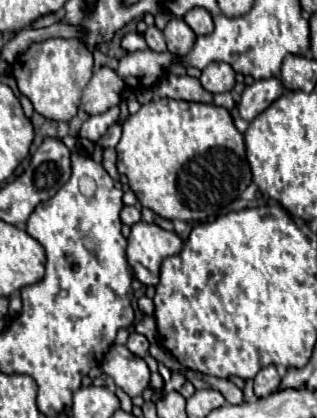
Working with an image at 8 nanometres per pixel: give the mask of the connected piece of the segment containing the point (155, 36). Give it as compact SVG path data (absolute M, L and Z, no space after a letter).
M149 25L147 31L145 31L145 39L147 39L147 45L153 49L153 51L167 51L165 47L165 39L163 39L163 31L157 29L155 25Z

